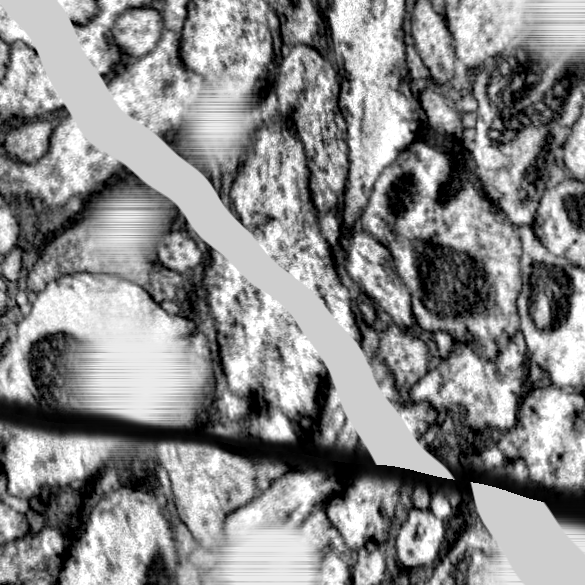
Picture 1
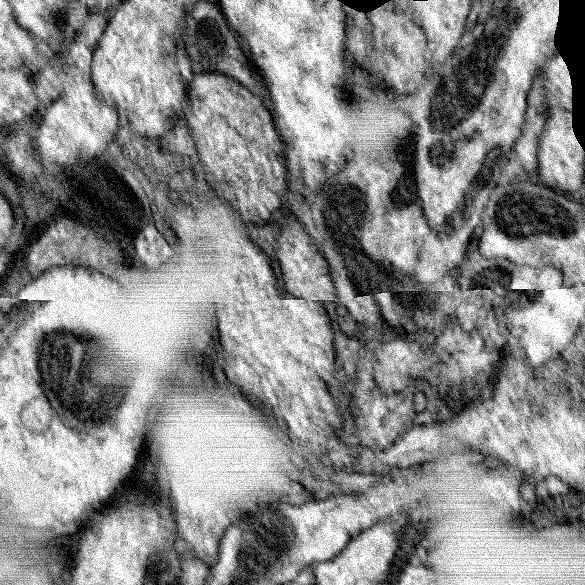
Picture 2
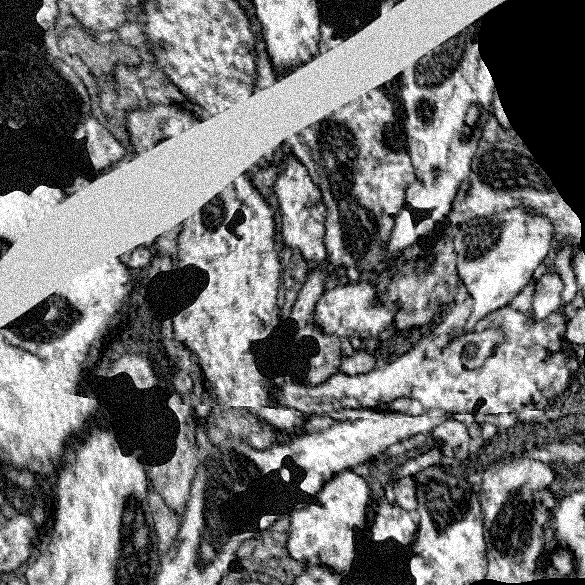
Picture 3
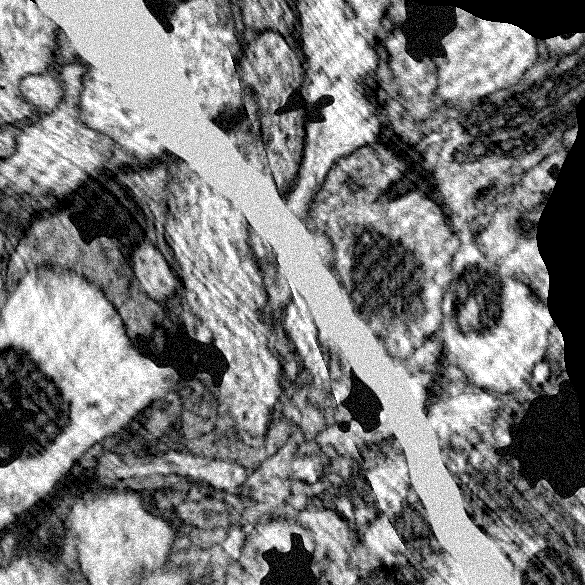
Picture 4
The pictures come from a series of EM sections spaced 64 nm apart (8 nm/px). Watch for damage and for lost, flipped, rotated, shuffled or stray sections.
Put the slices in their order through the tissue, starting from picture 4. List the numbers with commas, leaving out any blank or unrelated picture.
4, 1, 2, 3

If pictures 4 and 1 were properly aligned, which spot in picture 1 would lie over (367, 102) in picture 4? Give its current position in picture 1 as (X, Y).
(403, 98)

